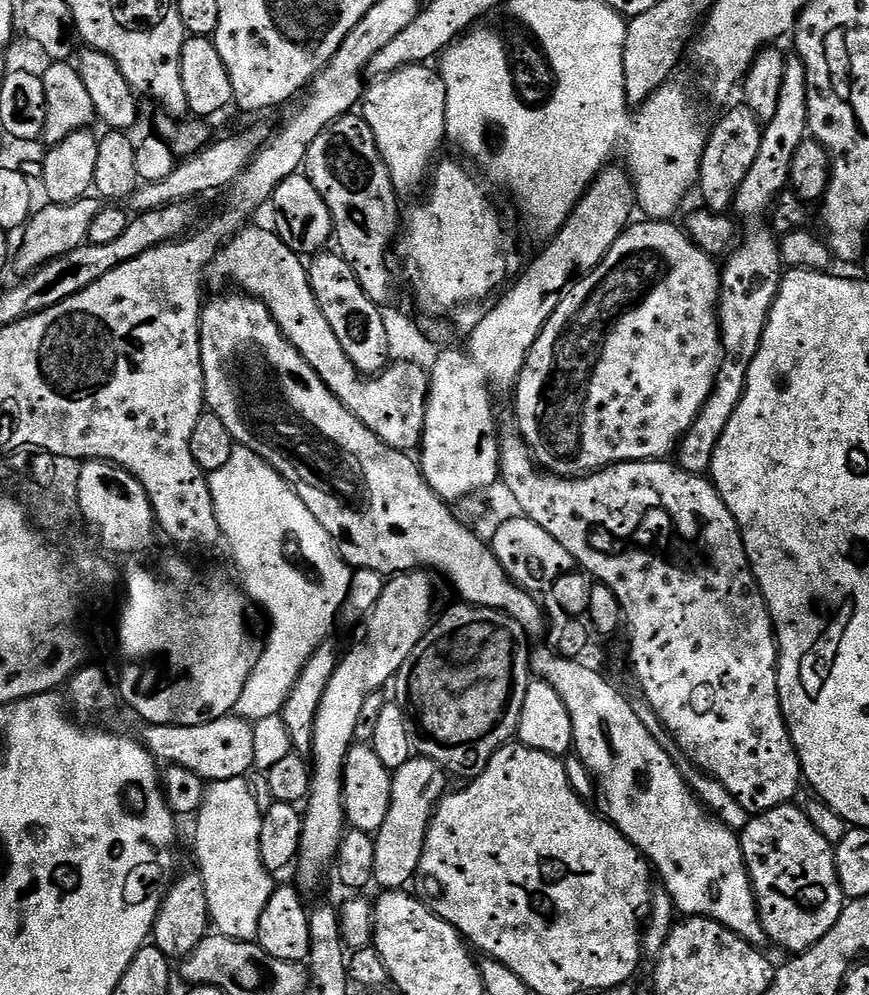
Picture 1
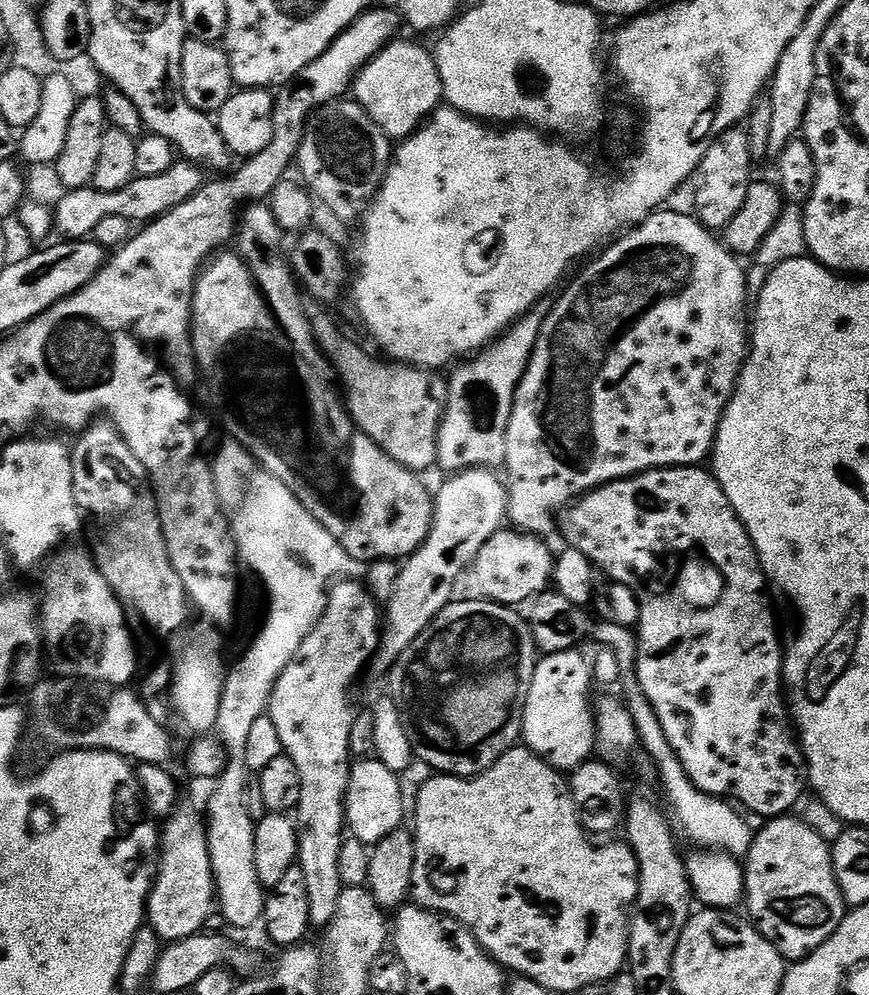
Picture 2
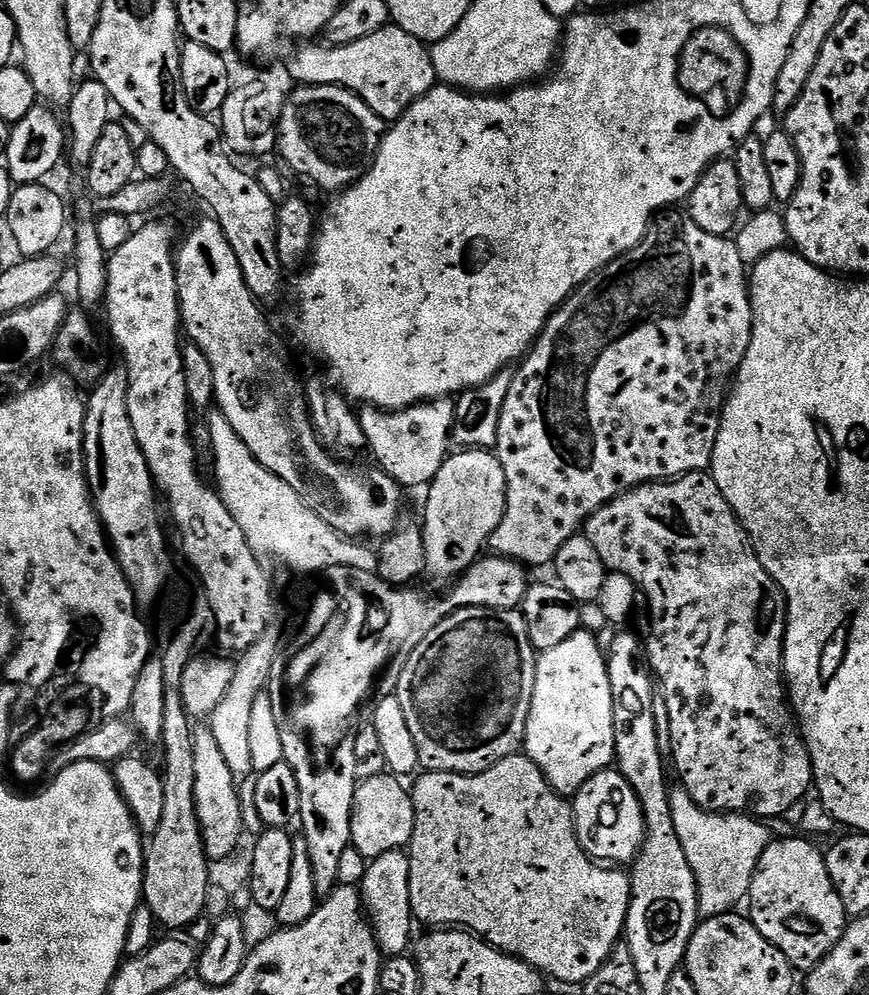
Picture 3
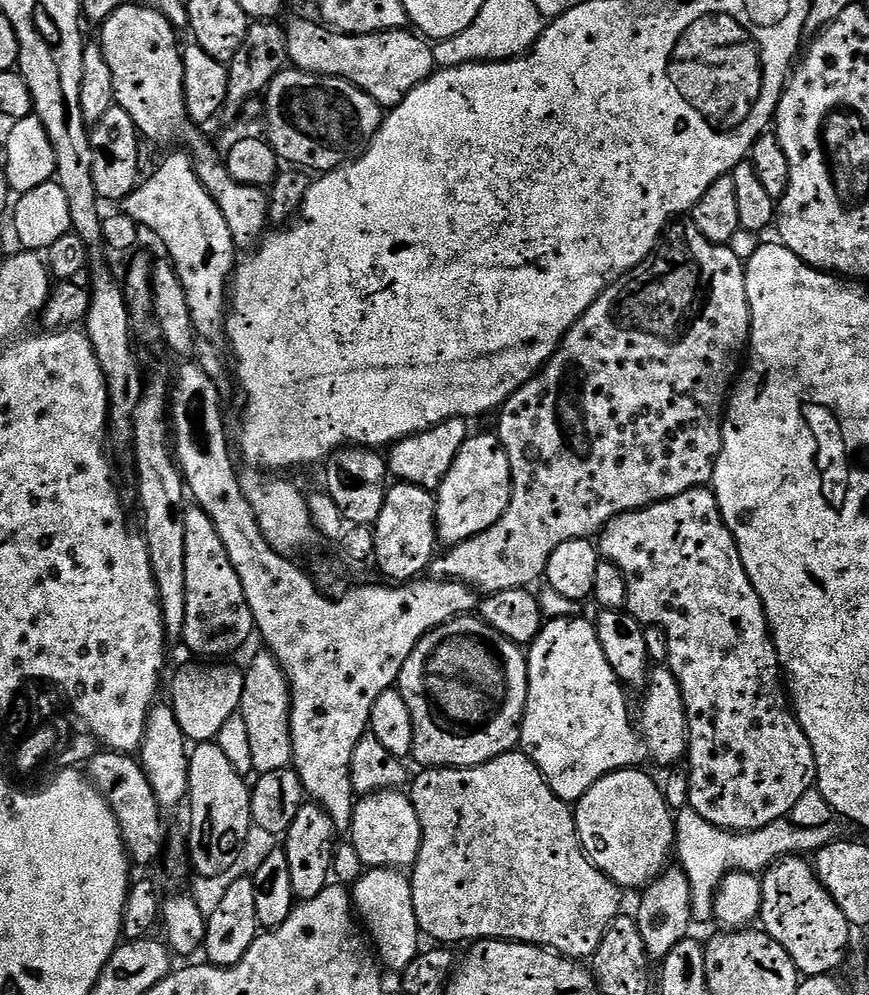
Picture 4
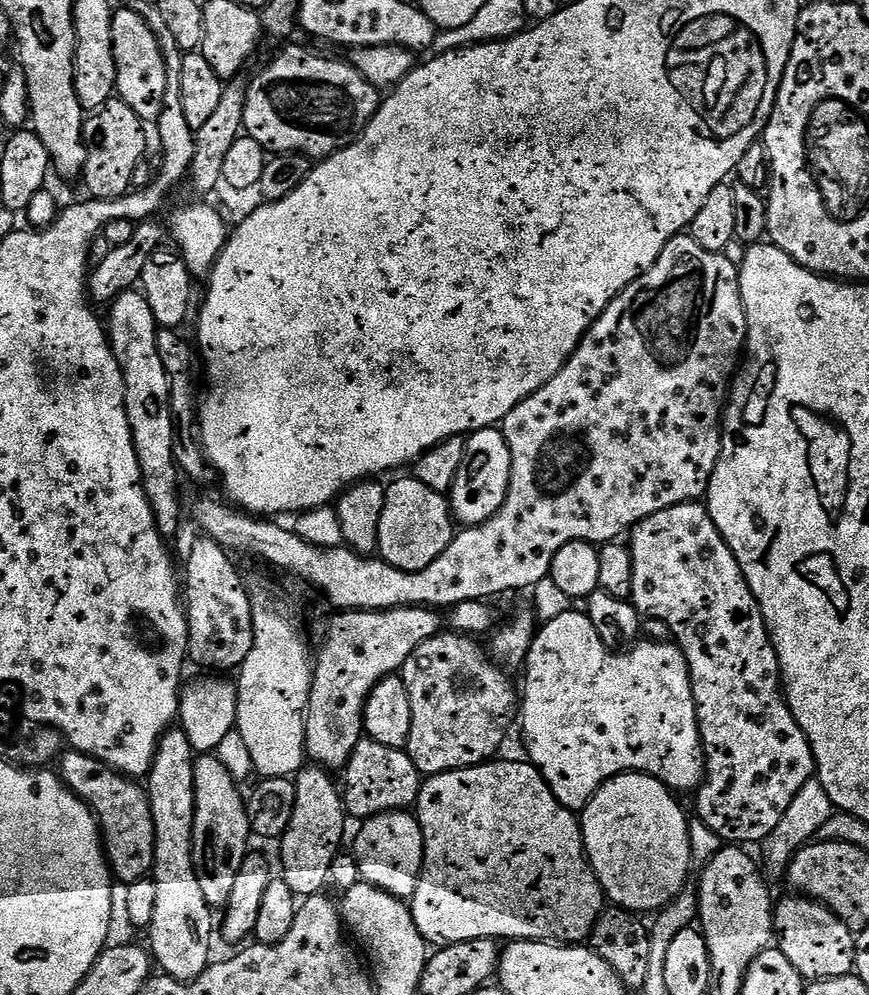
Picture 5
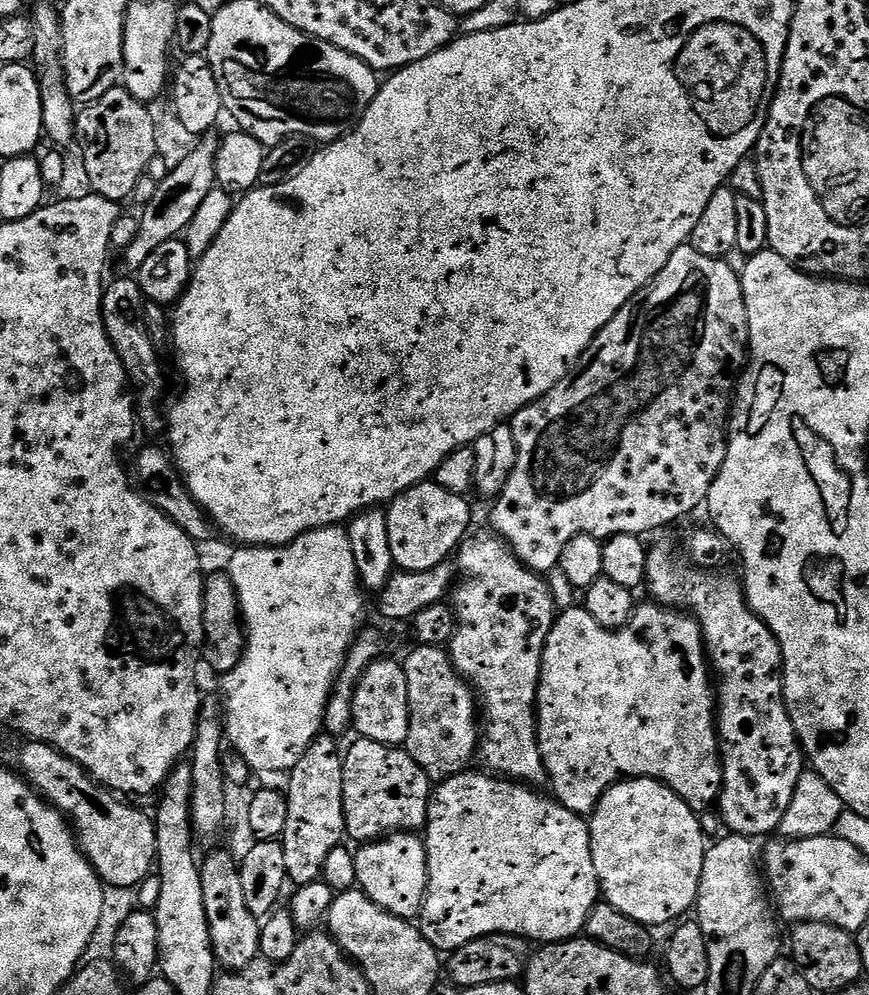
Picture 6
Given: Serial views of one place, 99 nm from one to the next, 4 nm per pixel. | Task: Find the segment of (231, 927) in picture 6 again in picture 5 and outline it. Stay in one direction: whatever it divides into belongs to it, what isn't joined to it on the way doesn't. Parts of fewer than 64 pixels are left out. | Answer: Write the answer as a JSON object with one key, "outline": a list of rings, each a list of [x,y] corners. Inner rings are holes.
{"outline":[[[204,754],[196,761],[196,813],[192,835],[192,857],[198,874],[198,886],[206,894],[206,902],[214,910],[225,907],[234,891],[234,881],[248,855],[248,839],[253,834],[248,821],[248,809],[238,781],[222,766],[215,754]]]}

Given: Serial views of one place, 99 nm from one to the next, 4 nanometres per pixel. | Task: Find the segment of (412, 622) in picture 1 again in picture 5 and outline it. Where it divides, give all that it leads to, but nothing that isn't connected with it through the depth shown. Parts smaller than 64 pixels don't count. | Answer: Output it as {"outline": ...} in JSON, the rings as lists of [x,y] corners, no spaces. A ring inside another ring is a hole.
{"outline":[[[499,427],[483,428],[471,433],[464,445],[464,461],[458,470],[458,478],[452,483],[450,503],[452,514],[461,525],[475,526],[494,518],[508,497],[510,486],[510,446]]]}

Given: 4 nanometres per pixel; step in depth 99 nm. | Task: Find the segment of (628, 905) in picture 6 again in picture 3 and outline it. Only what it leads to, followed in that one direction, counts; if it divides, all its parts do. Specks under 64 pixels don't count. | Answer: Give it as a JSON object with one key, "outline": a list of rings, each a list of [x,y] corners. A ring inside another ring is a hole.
{"outline":[[[619,770],[594,774],[594,778],[587,780],[571,797],[570,803],[576,837],[585,854],[612,866],[628,866],[635,861],[640,847],[644,845],[644,815],[638,794],[634,794],[634,786],[626,782]]]}

